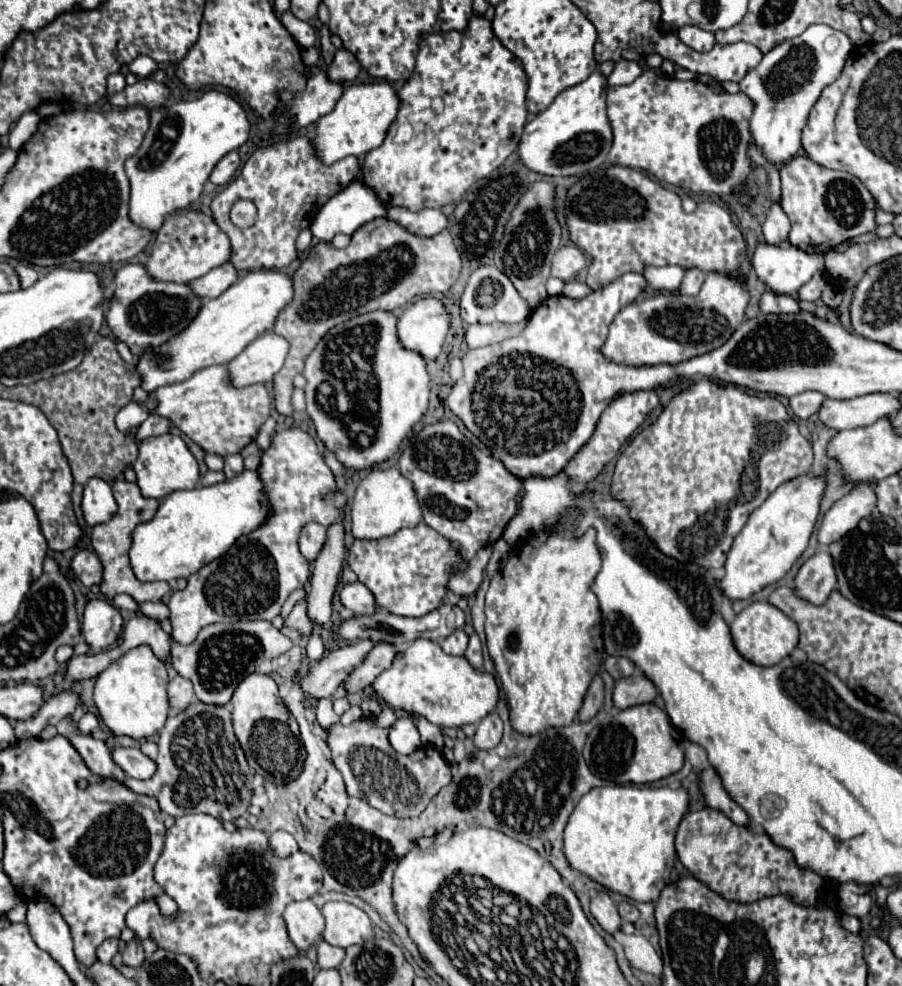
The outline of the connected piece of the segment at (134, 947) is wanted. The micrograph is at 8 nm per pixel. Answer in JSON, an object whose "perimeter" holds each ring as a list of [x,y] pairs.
{"perimeter":[[[135,936],[131,942],[127,942],[125,950],[123,950],[123,964],[129,964],[129,966],[141,966],[143,962],[143,946],[141,946],[141,940]]]}

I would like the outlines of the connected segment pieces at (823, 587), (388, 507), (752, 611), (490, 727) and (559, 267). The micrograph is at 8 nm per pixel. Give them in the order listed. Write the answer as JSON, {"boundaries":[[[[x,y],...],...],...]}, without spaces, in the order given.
{"boundaries":[[[[819,550],[811,558],[807,558],[793,580],[795,594],[815,606],[823,604],[835,586],[835,568],[827,550]]],[[[375,468],[359,482],[351,502],[351,518],[353,536],[365,540],[391,536],[397,530],[405,526],[417,526],[423,520],[421,506],[413,492],[413,484],[407,478],[403,478],[403,474],[397,468]]],[[[751,602],[745,610],[741,610],[737,618],[731,622],[731,634],[739,654],[757,666],[779,664],[799,644],[797,624],[769,602]]],[[[491,712],[487,714],[487,718],[483,718],[479,724],[477,724],[477,732],[473,736],[473,744],[481,750],[491,750],[499,744],[503,736],[503,722],[499,718],[497,712]]],[[[563,246],[555,252],[553,256],[553,268],[551,276],[561,278],[561,280],[573,280],[581,270],[585,268],[585,256],[577,246]]]]}

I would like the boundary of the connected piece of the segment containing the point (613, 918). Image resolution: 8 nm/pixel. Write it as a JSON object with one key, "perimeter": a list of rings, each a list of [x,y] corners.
{"perimeter":[[[599,892],[591,900],[591,914],[605,932],[615,934],[615,932],[621,930],[621,918],[619,918],[619,912],[617,912],[617,906],[613,904],[613,900],[609,898],[607,892]]]}

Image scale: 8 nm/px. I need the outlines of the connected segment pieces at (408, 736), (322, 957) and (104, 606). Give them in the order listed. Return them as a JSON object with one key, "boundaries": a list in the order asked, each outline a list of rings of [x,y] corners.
{"boundaries":[[[[409,716],[399,718],[399,720],[389,728],[389,744],[391,744],[393,750],[399,752],[399,754],[413,754],[413,752],[421,746],[417,726],[415,726],[415,722],[413,722]]],[[[317,942],[317,966],[321,970],[325,968],[337,968],[341,960],[345,958],[345,950],[339,946],[331,946],[327,942]]],[[[91,600],[85,606],[81,632],[91,650],[105,650],[115,644],[123,628],[123,618],[107,600]]]]}

